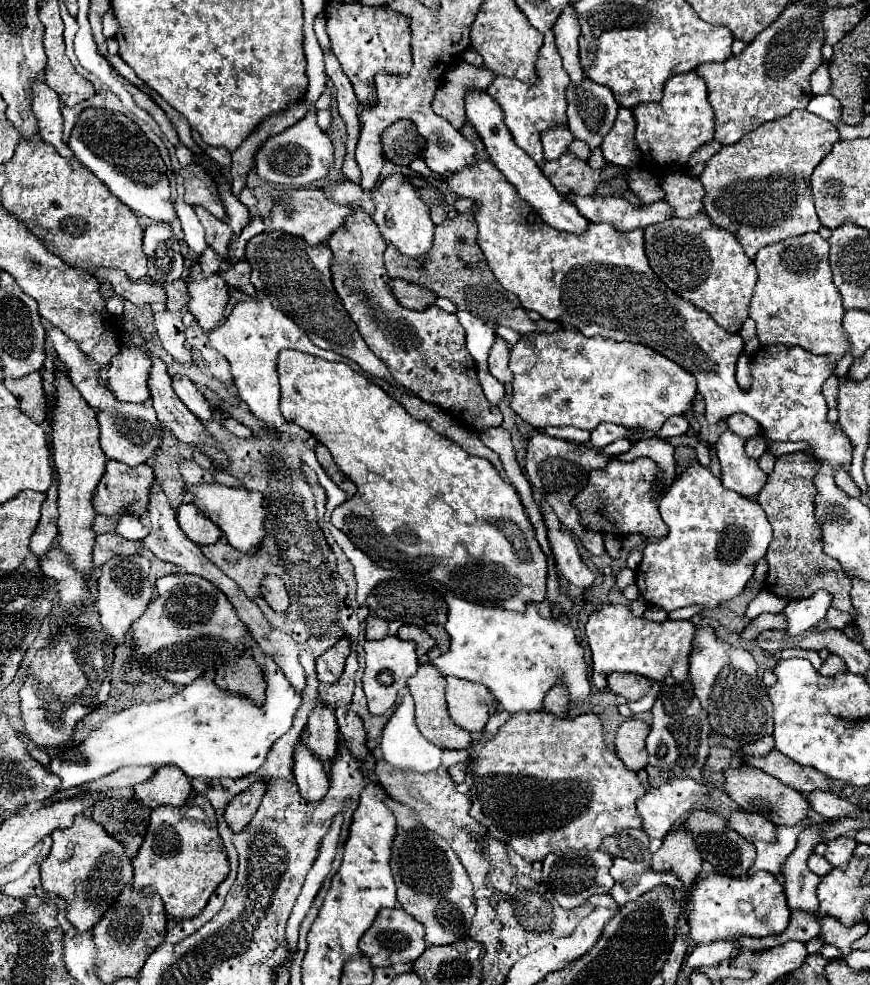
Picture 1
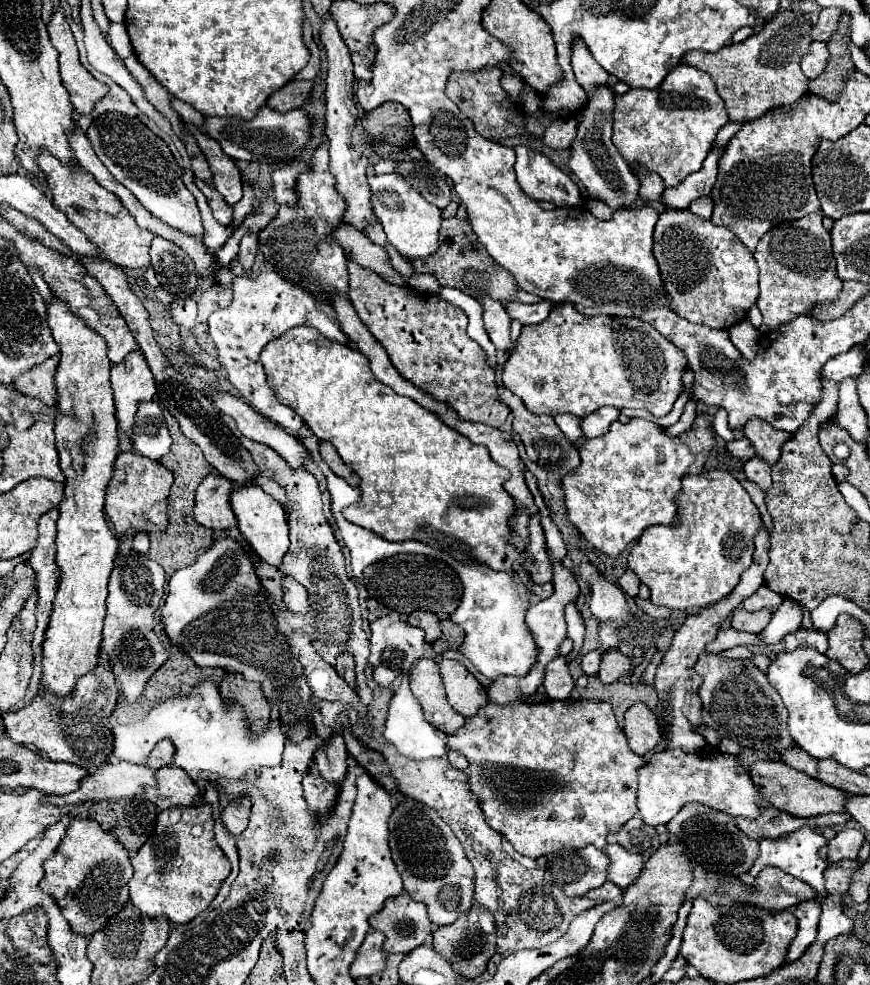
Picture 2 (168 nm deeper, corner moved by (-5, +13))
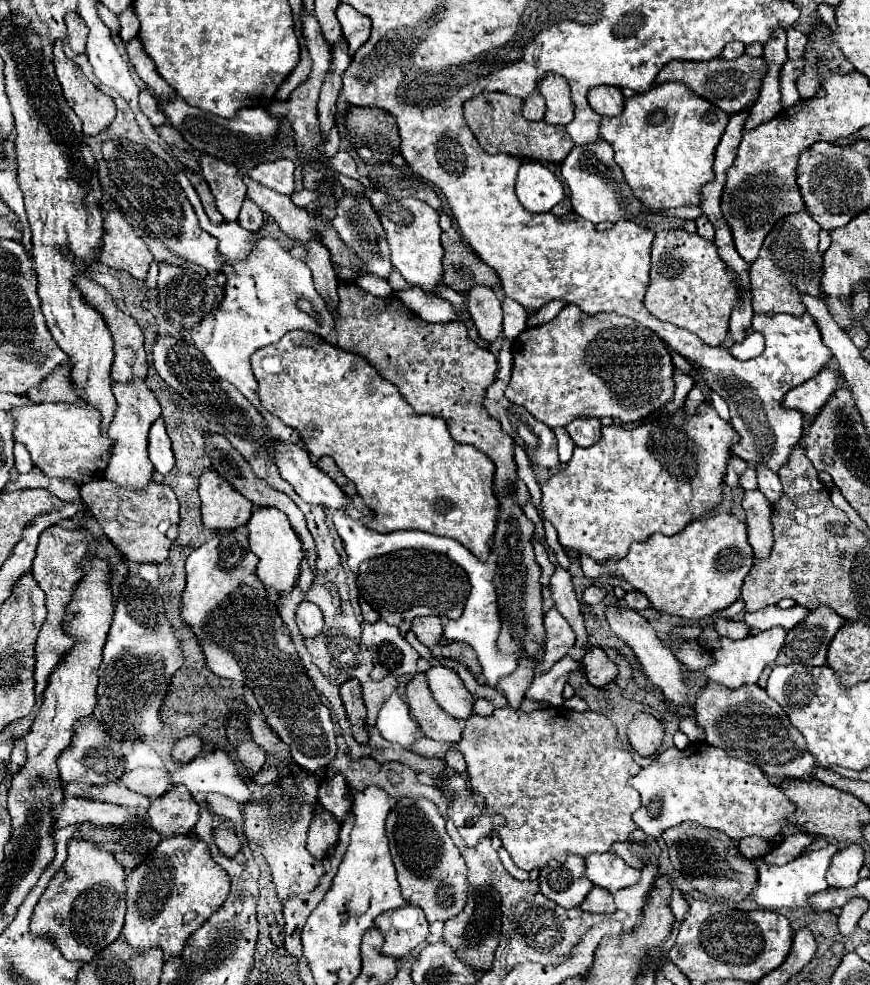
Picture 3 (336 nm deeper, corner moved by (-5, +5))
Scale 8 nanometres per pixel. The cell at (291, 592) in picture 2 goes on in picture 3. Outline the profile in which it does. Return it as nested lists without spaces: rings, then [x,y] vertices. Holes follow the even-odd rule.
[[[302,601],[298,605],[298,611],[296,611],[296,623],[298,623],[298,629],[304,637],[314,637],[322,631],[324,627],[324,619],[322,619],[322,611],[310,603],[310,601]]]

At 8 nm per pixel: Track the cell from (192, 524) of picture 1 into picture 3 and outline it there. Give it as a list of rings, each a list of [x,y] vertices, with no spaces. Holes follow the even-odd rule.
[[[206,471],[200,477],[198,493],[202,501],[202,525],[206,529],[238,529],[248,523],[252,503],[234,491],[216,471]]]

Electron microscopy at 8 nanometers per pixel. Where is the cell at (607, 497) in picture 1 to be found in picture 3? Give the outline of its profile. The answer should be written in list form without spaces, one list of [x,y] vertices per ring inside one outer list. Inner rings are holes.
[[[702,403],[702,405],[698,407],[698,411],[696,411],[690,419],[686,419],[686,417],[682,415],[682,409],[680,409],[678,413],[674,413],[674,415],[670,415],[668,419],[662,417],[662,433],[660,433],[660,429],[658,429],[654,423],[646,423],[646,425],[636,427],[636,429],[624,429],[622,425],[602,427],[602,439],[600,439],[596,445],[592,445],[592,447],[588,447],[588,449],[576,447],[576,449],[574,449],[574,457],[570,459],[570,463],[566,463],[560,471],[556,471],[556,473],[542,485],[542,509],[544,509],[544,517],[556,527],[556,531],[558,531],[558,541],[560,541],[564,547],[574,549],[574,551],[578,551],[578,553],[586,553],[586,555],[590,555],[596,563],[606,563],[606,561],[610,561],[610,559],[612,559],[612,561],[616,561],[616,559],[620,561],[620,559],[628,553],[628,549],[630,549],[630,545],[632,545],[634,541],[646,541],[652,533],[676,535],[676,533],[682,531],[690,521],[700,519],[702,513],[710,511],[716,503],[720,503],[720,499],[722,499],[722,481],[724,481],[724,475],[726,475],[726,461],[728,461],[728,457],[732,455],[732,453],[730,453],[730,447],[732,447],[734,441],[738,441],[738,435],[734,433],[732,425],[730,425],[728,421],[722,421],[722,419],[718,417],[718,413],[714,411],[714,407],[708,405],[708,403]]]

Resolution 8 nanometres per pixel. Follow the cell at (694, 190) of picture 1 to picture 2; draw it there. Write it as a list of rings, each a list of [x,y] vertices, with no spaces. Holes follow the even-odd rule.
[[[702,197],[702,199],[694,201],[690,205],[690,211],[696,213],[698,217],[702,217],[702,219],[710,219],[712,217],[712,199],[710,197]]]

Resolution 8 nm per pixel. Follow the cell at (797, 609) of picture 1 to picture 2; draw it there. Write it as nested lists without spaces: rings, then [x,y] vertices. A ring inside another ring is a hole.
[[[784,599],[782,607],[772,613],[770,623],[760,631],[760,639],[764,645],[772,645],[782,641],[790,631],[796,631],[802,623],[802,607],[792,599]]]

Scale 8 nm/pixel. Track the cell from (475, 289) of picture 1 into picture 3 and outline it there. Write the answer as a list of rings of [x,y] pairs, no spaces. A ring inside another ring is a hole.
[[[454,227],[442,233],[442,247],[444,247],[442,281],[446,287],[454,289],[460,295],[468,295],[468,289],[472,285],[486,287],[500,285],[498,273],[476,257],[476,253],[470,249],[470,245],[462,239],[462,235]]]

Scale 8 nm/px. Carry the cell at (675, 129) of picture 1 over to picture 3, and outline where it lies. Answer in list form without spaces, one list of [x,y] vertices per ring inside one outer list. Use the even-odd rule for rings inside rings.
[[[662,83],[648,93],[638,93],[624,101],[624,111],[618,117],[602,117],[600,135],[610,141],[614,159],[622,167],[626,183],[646,209],[668,209],[682,205],[698,205],[700,189],[712,181],[712,163],[716,145],[728,125],[728,115],[708,99],[692,93],[684,83]]]

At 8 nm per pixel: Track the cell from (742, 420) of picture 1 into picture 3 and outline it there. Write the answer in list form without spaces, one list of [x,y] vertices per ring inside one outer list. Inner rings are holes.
[[[756,465],[756,473],[758,473],[758,489],[766,495],[766,499],[770,501],[770,505],[782,495],[782,485],[778,475],[768,469],[766,465]]]

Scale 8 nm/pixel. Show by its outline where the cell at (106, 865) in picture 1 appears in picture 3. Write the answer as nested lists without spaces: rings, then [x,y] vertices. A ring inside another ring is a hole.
[[[84,839],[68,841],[68,859],[50,879],[38,905],[34,907],[30,931],[40,937],[52,937],[62,955],[70,961],[92,961],[92,957],[120,937],[126,913],[124,867],[112,853],[100,851]]]

